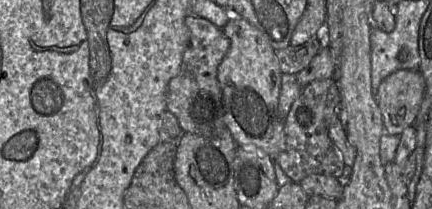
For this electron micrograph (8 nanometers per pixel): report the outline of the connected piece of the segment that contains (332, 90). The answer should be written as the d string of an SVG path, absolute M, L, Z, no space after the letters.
M328 78L303 87L300 96L292 104L285 118L285 148L273 160L293 182L299 183L314 174L337 179L342 176L345 163L328 135L330 121L338 116L339 102L338 83L334 78Z

